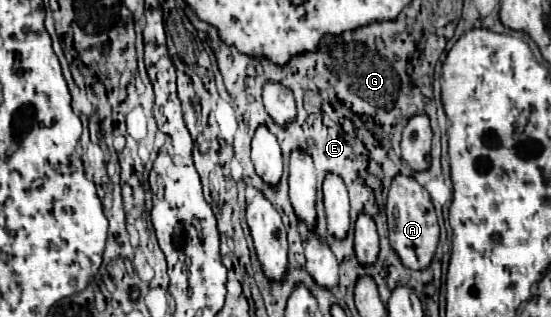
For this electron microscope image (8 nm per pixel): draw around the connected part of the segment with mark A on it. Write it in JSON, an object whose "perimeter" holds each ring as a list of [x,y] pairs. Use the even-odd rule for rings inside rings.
{"perimeter":[[[400,173],[392,179],[386,209],[388,209],[388,225],[390,225],[390,243],[394,245],[396,253],[402,257],[402,263],[408,269],[426,269],[434,257],[440,235],[436,211],[428,191],[412,175]]]}

